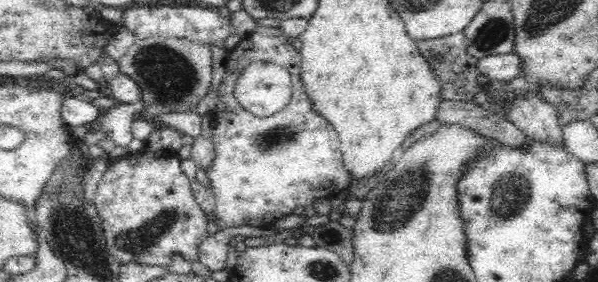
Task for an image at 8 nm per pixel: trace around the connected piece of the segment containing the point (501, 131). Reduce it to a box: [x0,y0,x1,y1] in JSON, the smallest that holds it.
[436,100,527,148]

